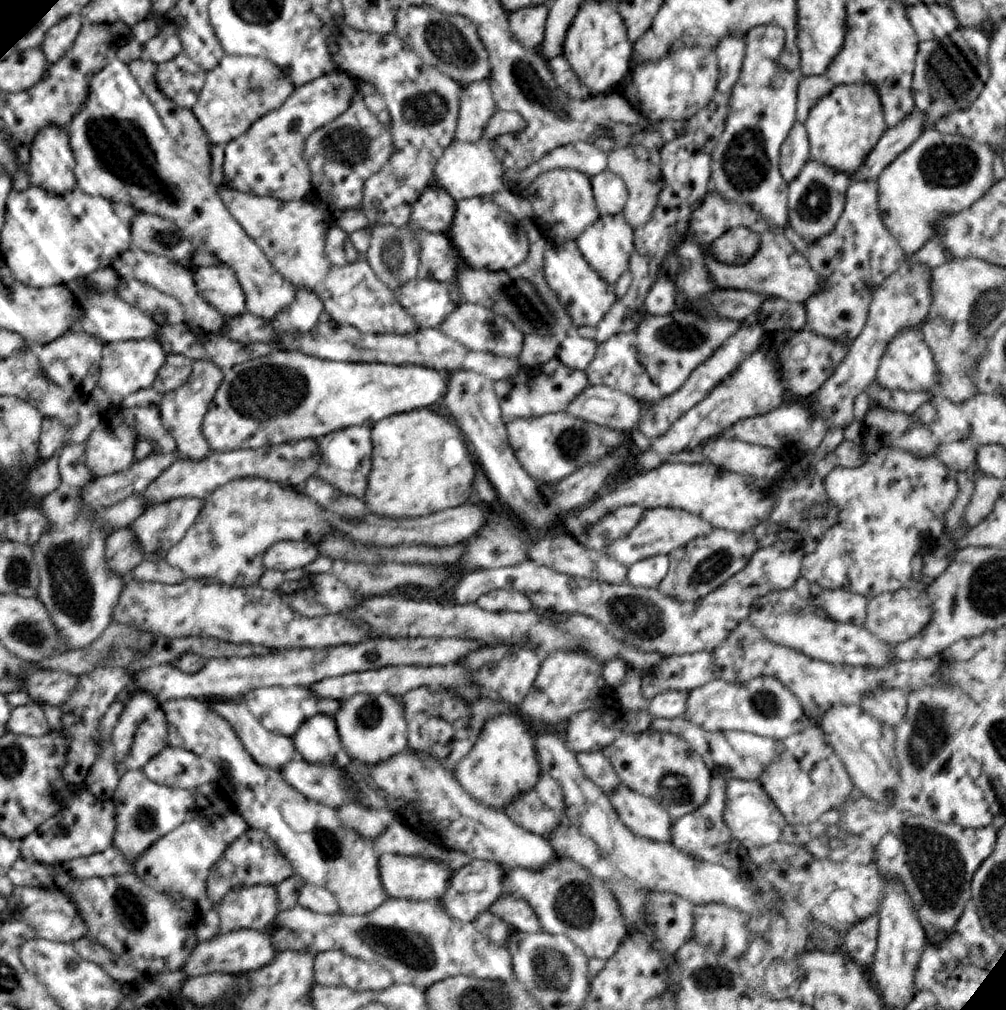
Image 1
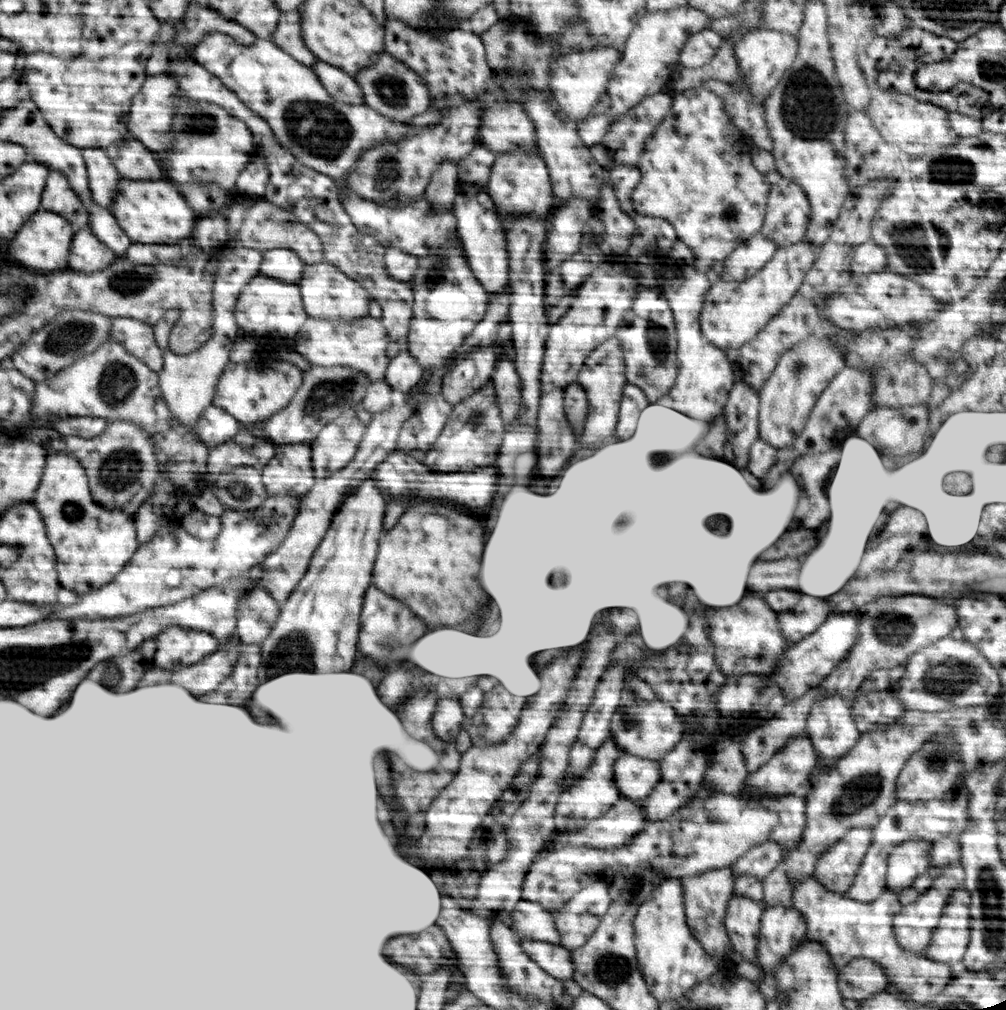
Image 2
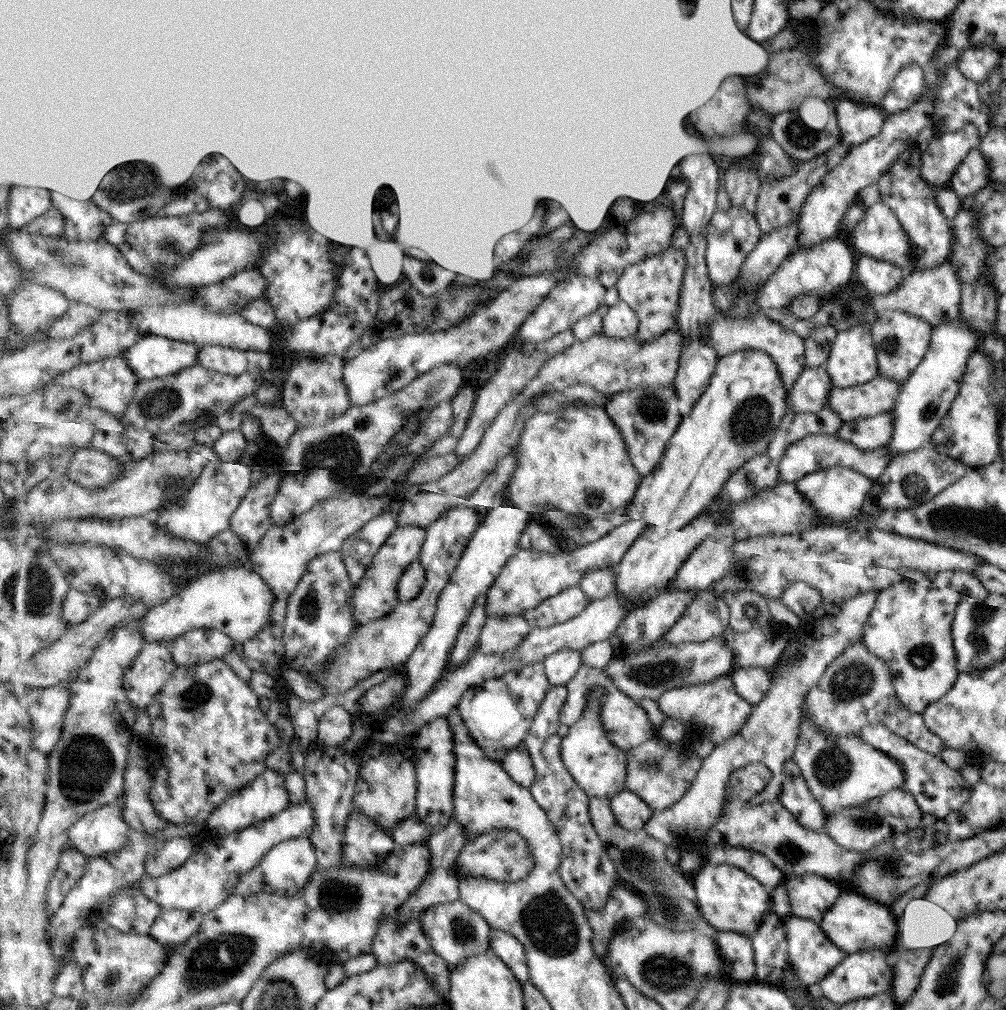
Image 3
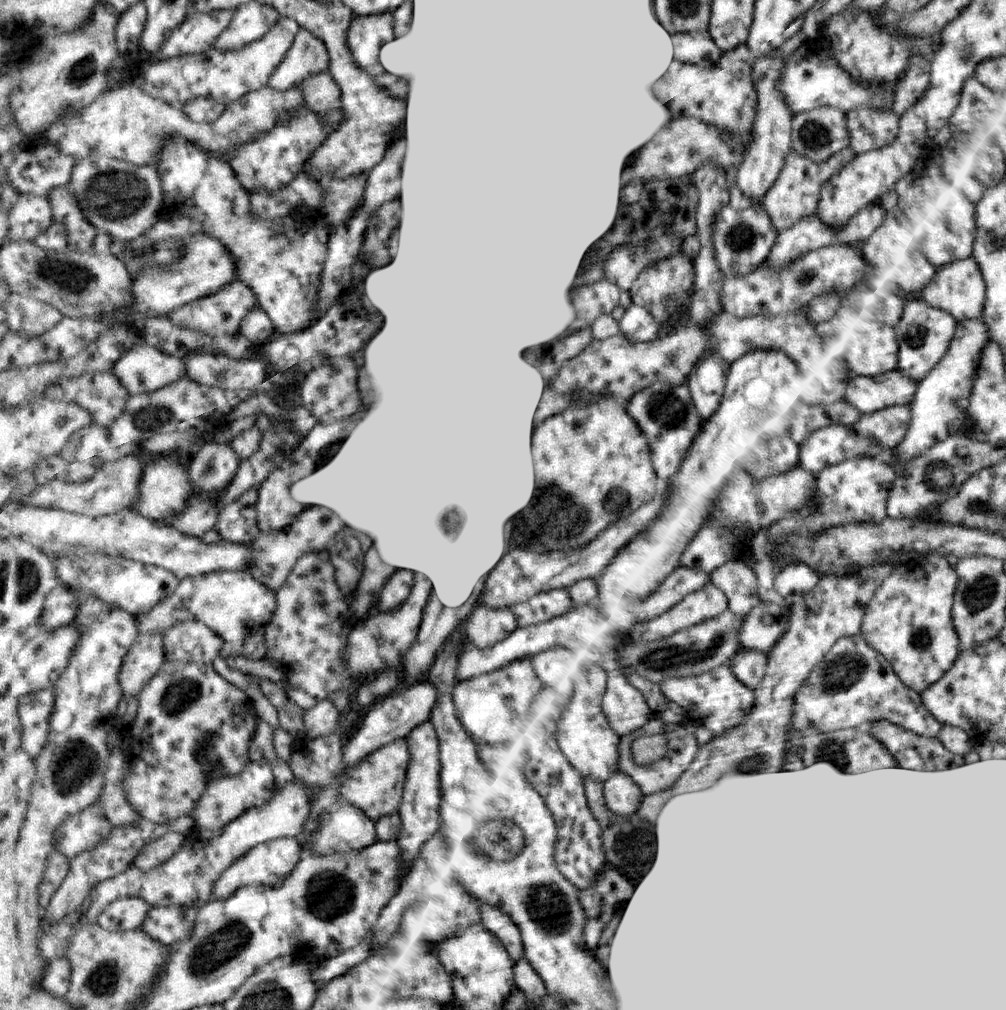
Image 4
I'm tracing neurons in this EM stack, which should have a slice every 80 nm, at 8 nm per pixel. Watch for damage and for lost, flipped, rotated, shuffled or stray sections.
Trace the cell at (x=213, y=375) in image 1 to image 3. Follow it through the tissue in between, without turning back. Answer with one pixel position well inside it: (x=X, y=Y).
(x=756, y=333)

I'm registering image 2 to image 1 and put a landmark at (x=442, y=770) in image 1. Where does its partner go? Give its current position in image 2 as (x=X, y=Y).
(x=709, y=683)

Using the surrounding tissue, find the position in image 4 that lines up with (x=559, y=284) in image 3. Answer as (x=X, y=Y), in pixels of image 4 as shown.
(x=577, y=289)

